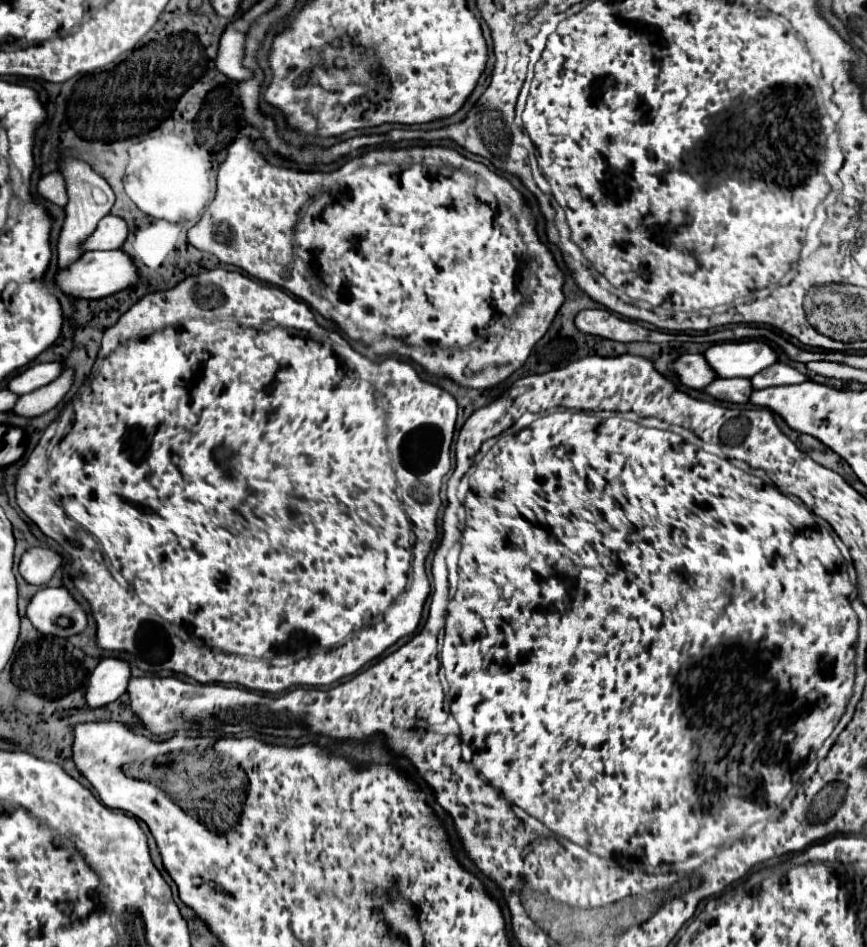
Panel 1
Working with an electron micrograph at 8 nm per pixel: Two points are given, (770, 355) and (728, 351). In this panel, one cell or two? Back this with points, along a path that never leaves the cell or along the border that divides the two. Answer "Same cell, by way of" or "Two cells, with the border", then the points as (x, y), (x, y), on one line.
Same cell, by way of (740, 366), (728, 358)

